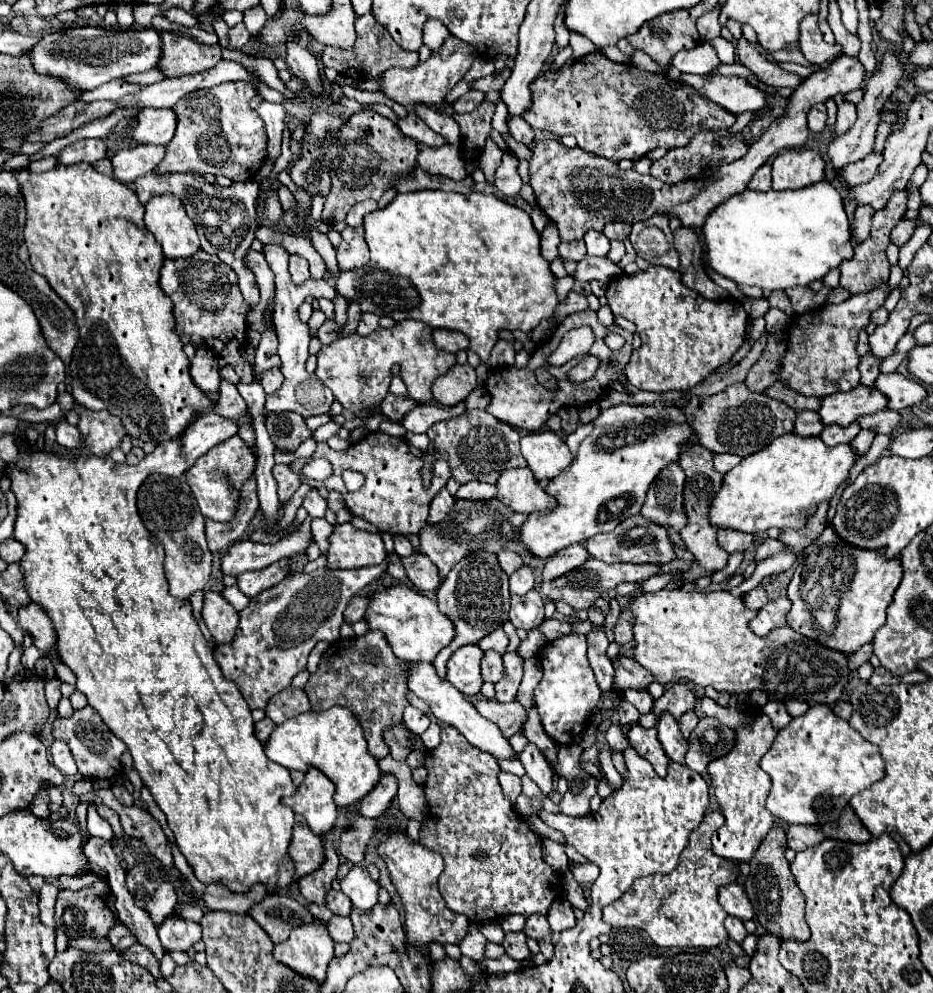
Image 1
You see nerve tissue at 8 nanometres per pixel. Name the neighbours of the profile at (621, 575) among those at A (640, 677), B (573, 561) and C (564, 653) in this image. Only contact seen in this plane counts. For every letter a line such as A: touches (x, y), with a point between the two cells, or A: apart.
A: apart
B: touches (566, 572)
C: apart

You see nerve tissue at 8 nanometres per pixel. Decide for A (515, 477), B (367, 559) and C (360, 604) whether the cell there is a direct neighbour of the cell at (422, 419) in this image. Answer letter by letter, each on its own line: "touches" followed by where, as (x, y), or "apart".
A: apart
B: apart
C: apart

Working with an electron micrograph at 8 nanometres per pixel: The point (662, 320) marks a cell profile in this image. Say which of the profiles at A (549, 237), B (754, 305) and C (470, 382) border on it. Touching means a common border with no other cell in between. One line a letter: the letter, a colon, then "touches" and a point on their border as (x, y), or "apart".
A: apart
B: touches (744, 310)
C: apart

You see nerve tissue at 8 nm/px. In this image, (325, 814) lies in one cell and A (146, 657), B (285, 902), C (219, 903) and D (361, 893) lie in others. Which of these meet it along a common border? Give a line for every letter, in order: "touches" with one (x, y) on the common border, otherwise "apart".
A: touches (288, 805)
B: apart
C: apart
D: apart

